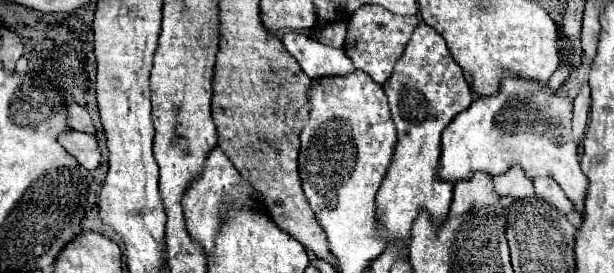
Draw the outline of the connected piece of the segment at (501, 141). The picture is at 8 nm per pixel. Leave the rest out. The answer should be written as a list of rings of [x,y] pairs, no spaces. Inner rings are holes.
[[[504,71],[500,79],[500,91],[490,97],[476,97],[468,109],[458,113],[450,125],[442,131],[442,155],[440,155],[440,169],[438,175],[444,181],[460,181],[470,179],[476,171],[488,171],[490,175],[502,175],[508,171],[514,163],[520,165],[530,179],[534,177],[552,177],[562,191],[568,195],[568,199],[574,203],[576,211],[584,211],[584,197],[588,179],[580,169],[578,161],[578,143],[572,135],[572,99],[568,93],[550,91],[548,85],[542,85],[534,79],[526,79],[520,75],[512,75],[510,71]]]

